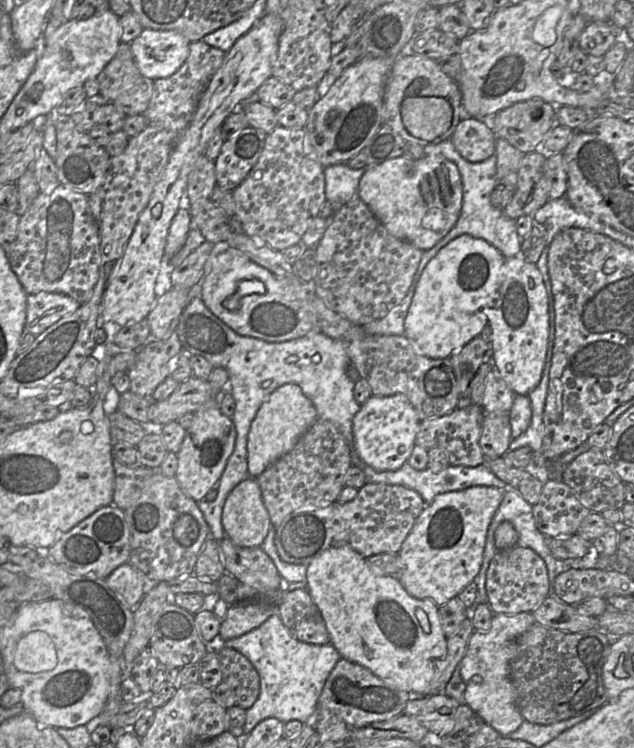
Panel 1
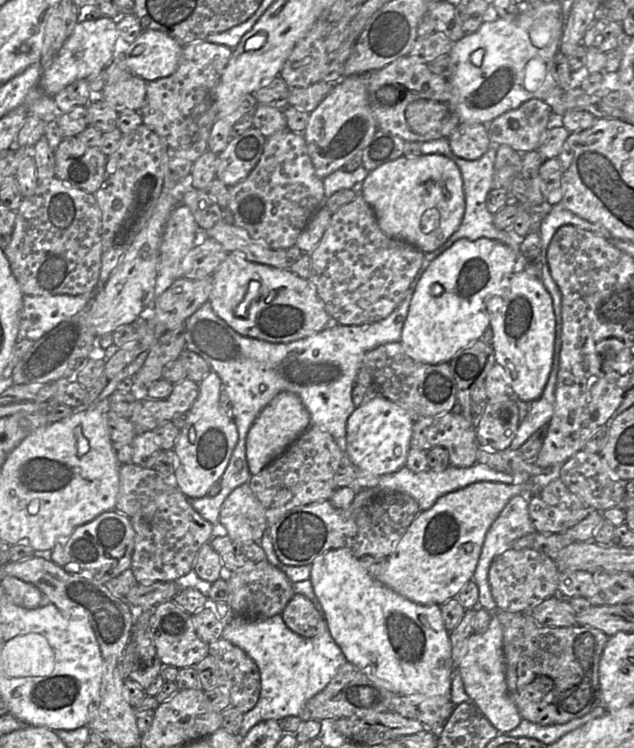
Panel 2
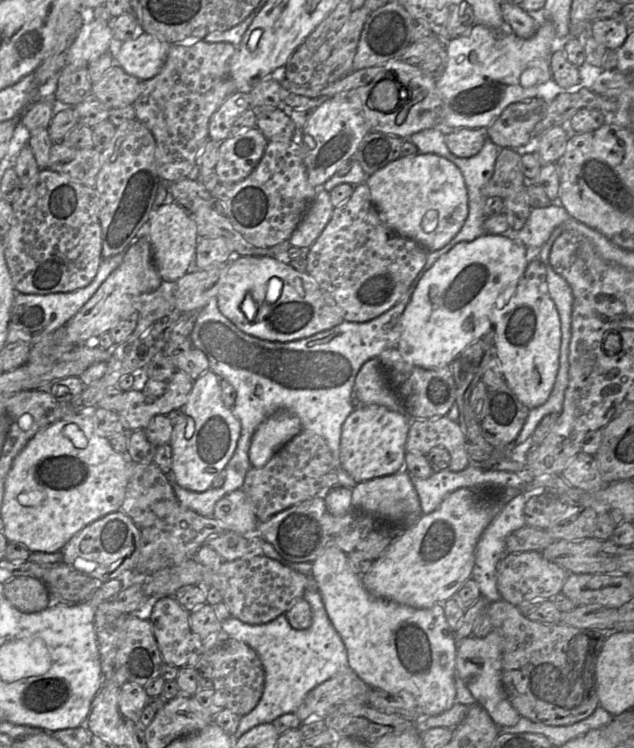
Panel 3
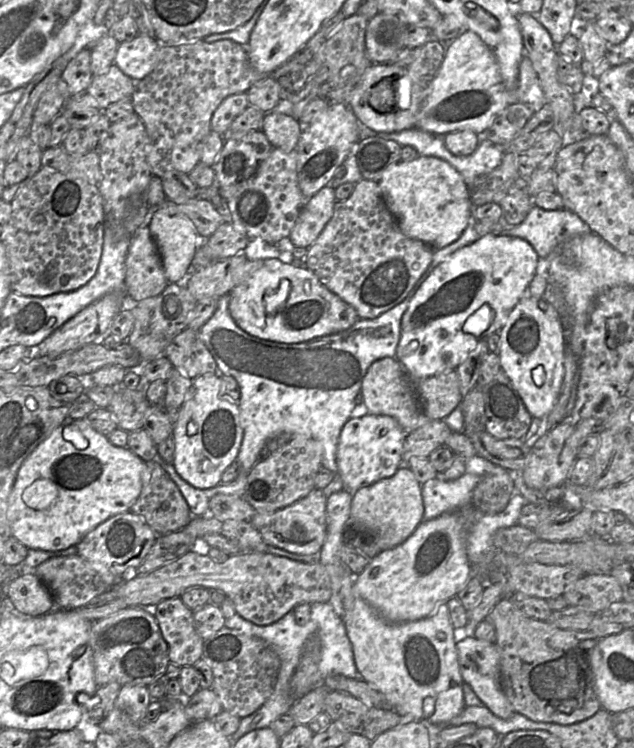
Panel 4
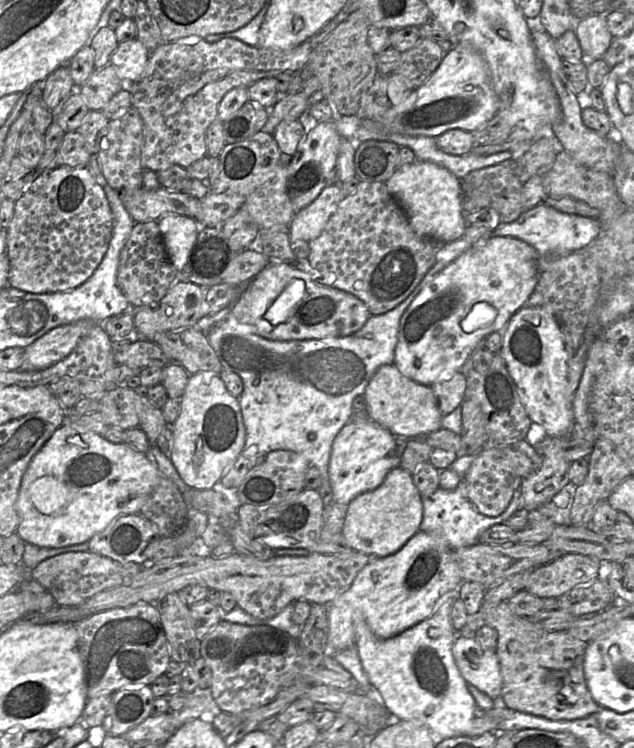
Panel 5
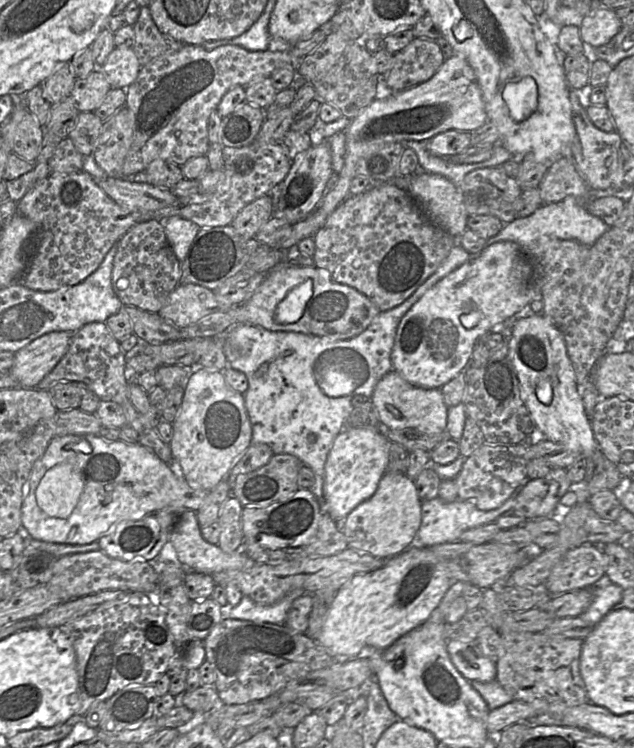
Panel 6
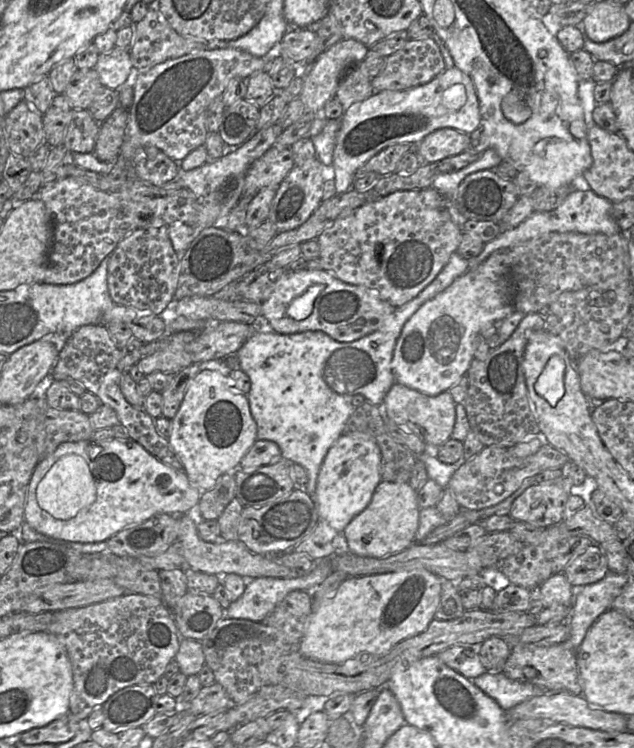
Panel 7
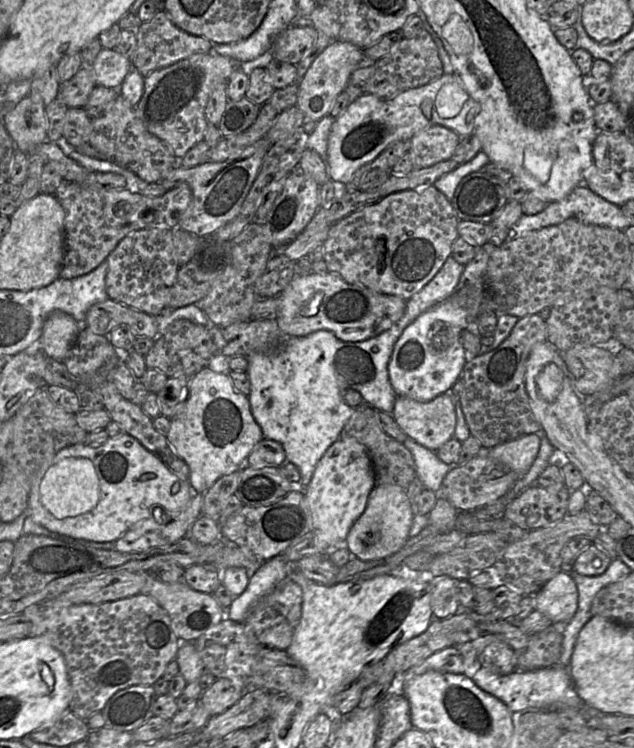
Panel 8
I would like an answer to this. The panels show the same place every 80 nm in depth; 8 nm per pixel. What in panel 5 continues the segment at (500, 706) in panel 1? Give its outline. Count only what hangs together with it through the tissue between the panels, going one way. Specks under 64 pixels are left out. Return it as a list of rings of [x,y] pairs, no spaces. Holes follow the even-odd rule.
[[[458,635],[452,653],[465,681],[501,704],[502,675],[496,651],[481,648],[470,635]]]

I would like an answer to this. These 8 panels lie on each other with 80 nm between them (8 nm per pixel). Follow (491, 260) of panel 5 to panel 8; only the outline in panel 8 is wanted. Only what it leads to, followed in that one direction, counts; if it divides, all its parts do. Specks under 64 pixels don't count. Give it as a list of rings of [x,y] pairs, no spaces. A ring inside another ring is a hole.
[[[451,297],[419,315],[394,346],[388,364],[390,383],[397,396],[429,402],[451,390],[467,362],[460,333],[468,326],[468,312]]]

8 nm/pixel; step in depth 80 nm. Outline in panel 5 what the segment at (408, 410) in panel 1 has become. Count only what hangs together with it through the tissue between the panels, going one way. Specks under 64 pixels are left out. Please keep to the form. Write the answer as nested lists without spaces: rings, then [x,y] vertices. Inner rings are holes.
[[[373,420],[349,421],[332,444],[328,472],[334,501],[348,505],[356,496],[378,488],[387,474],[400,466],[400,445],[404,441]]]

